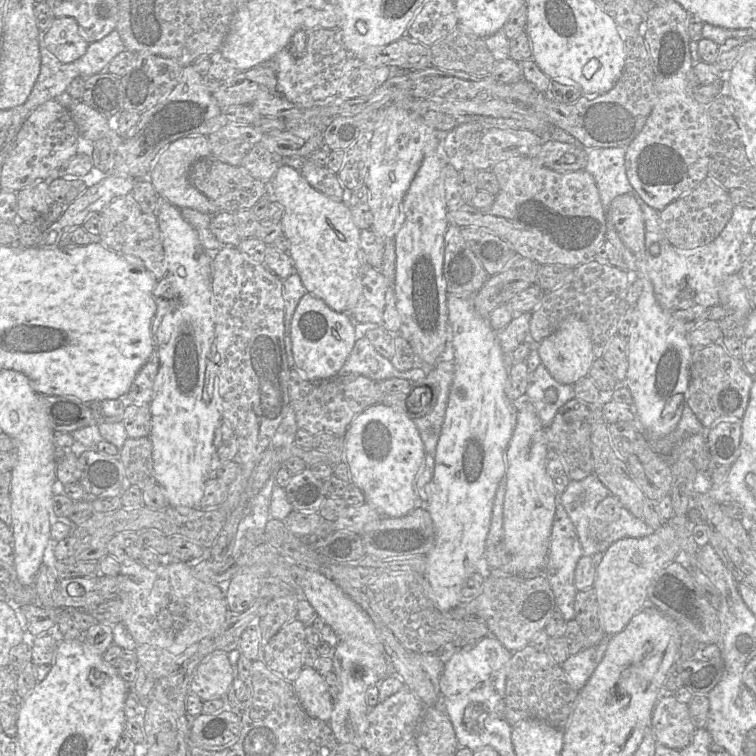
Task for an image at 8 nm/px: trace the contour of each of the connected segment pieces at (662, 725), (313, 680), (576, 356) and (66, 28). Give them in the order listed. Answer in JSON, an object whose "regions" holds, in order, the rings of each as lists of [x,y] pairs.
{"regions":[[[[661,695],[656,702],[650,727],[656,743],[681,750],[687,747],[696,730],[688,704],[678,702],[672,695]]],[[[303,668],[293,682],[293,689],[308,716],[329,722],[332,703],[324,677],[313,668]]],[[[577,316],[565,318],[551,335],[535,345],[537,345],[541,363],[558,382],[563,384],[574,385],[588,376],[592,363],[596,359],[589,327]]],[[[55,17],[42,34],[46,49],[61,63],[71,63],[86,52],[89,42],[72,17]]]]}

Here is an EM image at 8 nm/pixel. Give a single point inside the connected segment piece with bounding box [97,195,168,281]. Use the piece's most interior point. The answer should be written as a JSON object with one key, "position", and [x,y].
{"position":[126,229]}

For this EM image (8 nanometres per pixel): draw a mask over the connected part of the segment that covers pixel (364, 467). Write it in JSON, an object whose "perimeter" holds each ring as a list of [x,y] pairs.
{"perimeter":[[[376,403],[361,412],[344,434],[344,461],[349,466],[352,482],[363,492],[365,502],[382,516],[402,517],[418,507],[415,478],[424,462],[425,447],[419,431],[406,414],[385,403]]]}

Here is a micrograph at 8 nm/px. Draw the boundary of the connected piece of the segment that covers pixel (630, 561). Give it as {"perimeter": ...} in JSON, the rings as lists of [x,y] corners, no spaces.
{"perimeter":[[[671,520],[648,536],[618,540],[603,553],[601,562],[596,566],[592,588],[596,593],[599,622],[606,637],[621,632],[632,617],[648,605],[647,591],[652,580],[667,564],[680,560],[680,553]]]}

